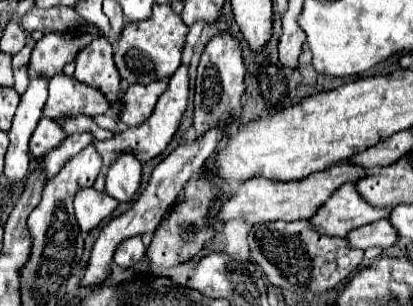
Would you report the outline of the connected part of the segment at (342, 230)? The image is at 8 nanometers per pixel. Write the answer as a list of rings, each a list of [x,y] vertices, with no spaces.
[[[344,183],[332,193],[332,197],[320,205],[320,209],[308,219],[312,229],[324,235],[344,237],[350,229],[374,223],[388,217],[388,209],[374,209],[364,199],[360,199],[354,183]]]

